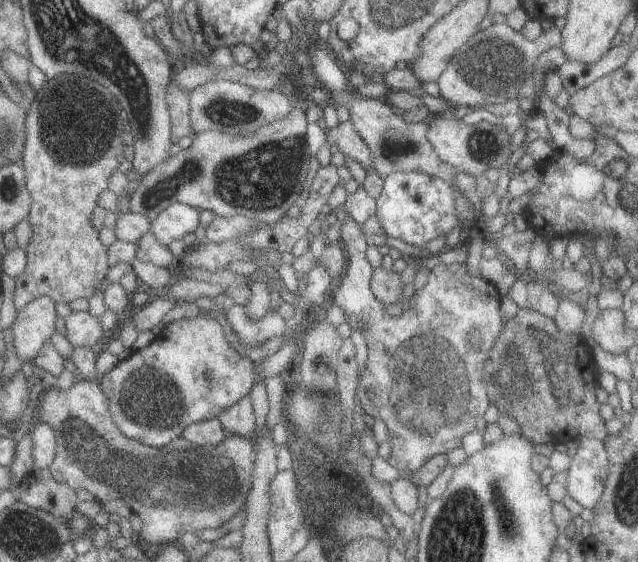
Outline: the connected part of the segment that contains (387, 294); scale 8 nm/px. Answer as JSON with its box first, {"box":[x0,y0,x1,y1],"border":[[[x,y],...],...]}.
{"box":[369,267,404,305],"border":[[[382,267],[373,268],[369,287],[374,298],[383,305],[404,305],[404,299],[402,298],[403,286],[398,273],[390,269],[383,269]]]}

